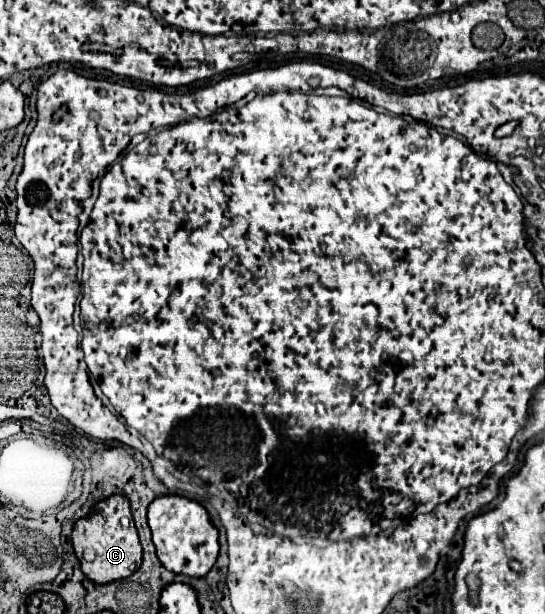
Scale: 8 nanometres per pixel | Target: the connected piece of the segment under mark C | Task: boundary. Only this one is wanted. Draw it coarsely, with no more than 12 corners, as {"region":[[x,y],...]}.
{"region":[[124,495],[76,521],[72,547],[100,585],[130,577],[142,545]]}

